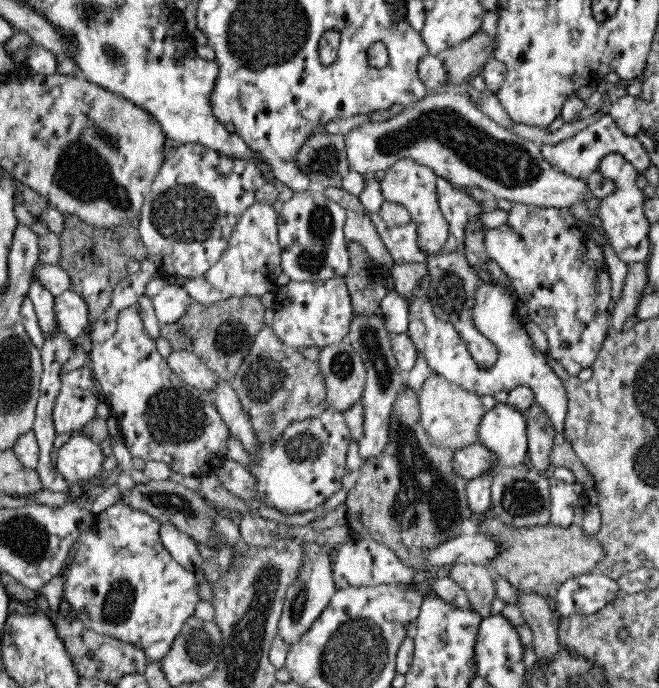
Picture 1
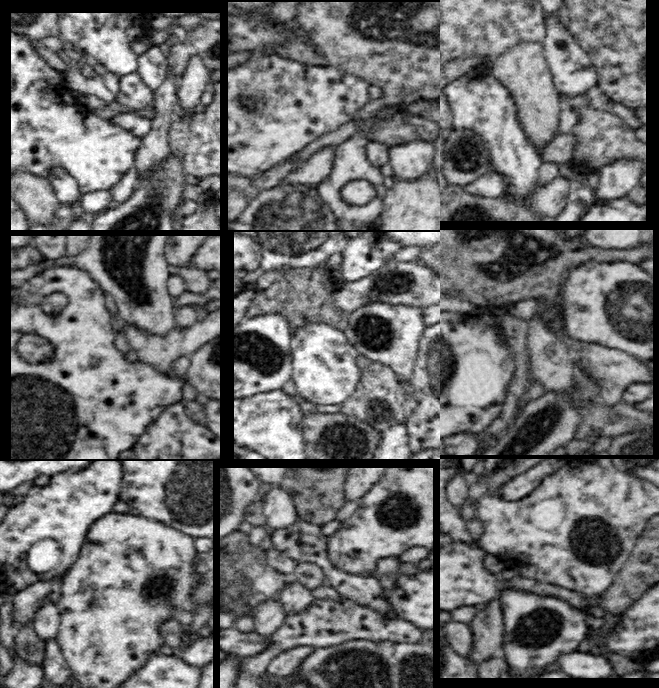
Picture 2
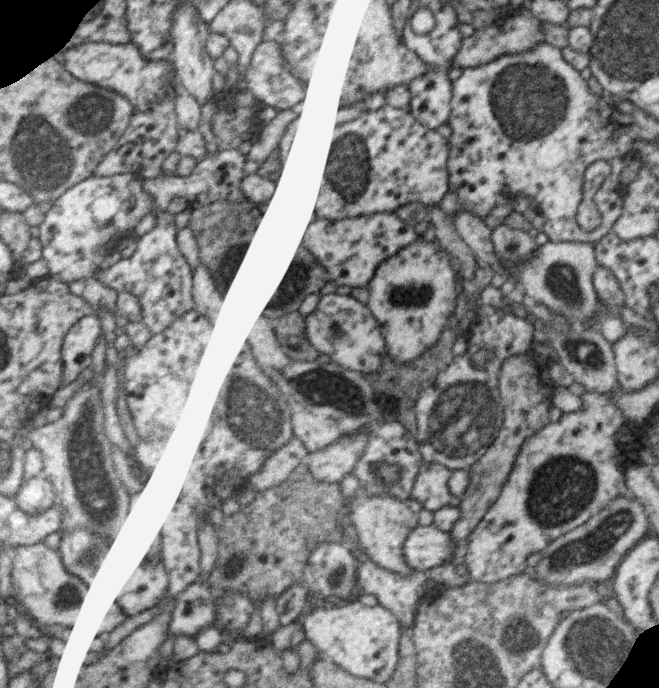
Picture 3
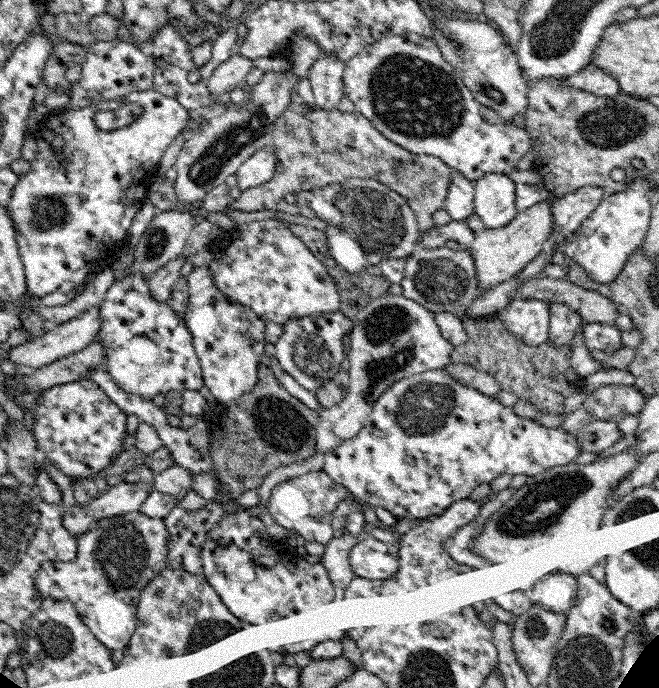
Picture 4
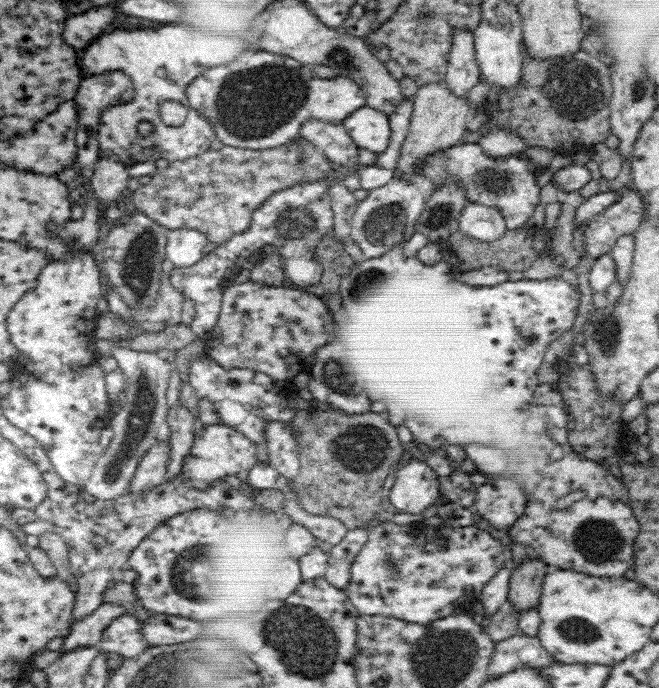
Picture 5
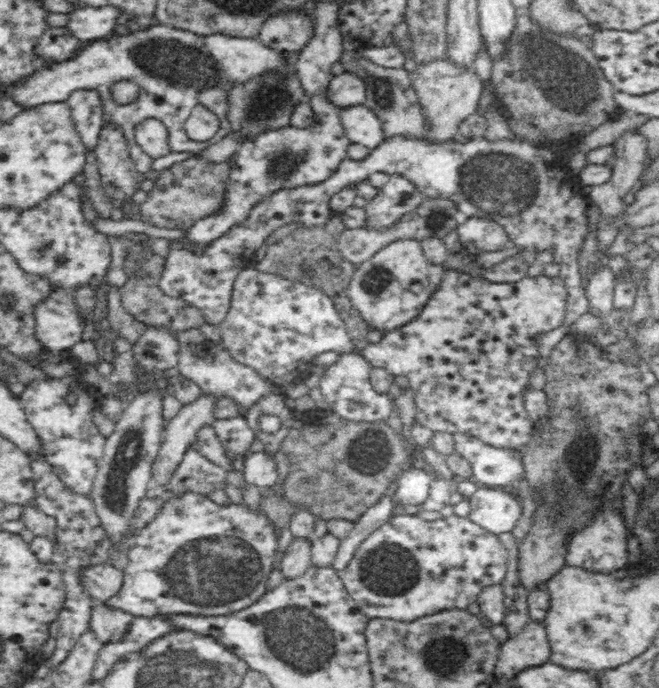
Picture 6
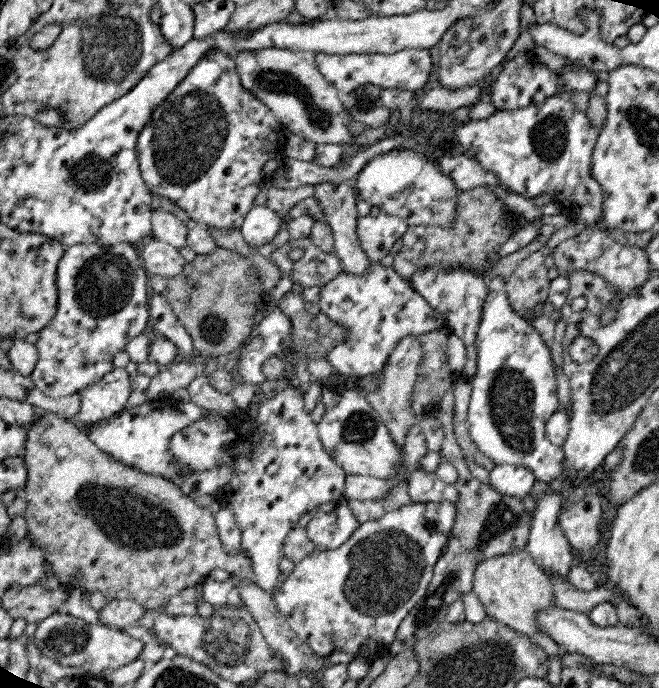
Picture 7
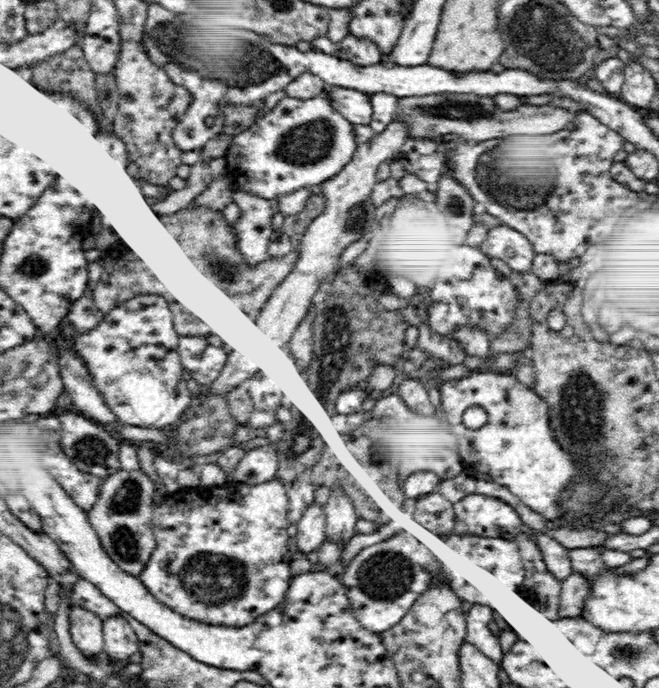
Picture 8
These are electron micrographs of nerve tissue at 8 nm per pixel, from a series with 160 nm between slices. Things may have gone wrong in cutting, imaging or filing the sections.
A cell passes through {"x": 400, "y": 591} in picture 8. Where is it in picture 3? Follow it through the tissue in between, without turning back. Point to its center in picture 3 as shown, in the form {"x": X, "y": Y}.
{"x": 88, "y": 222}

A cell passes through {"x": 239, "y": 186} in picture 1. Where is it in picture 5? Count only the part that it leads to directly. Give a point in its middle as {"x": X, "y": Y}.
{"x": 222, "y": 451}

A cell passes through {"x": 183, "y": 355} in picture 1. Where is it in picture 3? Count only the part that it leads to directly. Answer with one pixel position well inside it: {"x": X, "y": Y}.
{"x": 328, "y": 401}

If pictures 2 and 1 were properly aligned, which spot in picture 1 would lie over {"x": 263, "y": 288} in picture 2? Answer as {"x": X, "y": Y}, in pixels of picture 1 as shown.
{"x": 388, "y": 264}

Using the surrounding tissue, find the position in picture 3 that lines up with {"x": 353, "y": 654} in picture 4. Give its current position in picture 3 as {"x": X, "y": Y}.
{"x": 28, "y": 290}

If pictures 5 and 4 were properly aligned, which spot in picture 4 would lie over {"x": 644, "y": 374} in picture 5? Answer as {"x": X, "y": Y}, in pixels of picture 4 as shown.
{"x": 565, "y": 571}

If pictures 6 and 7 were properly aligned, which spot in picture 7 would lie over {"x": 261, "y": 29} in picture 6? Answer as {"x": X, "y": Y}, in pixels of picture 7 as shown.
{"x": 637, "y": 440}

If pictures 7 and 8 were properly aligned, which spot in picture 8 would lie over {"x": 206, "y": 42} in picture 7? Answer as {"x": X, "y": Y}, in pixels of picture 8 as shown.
{"x": 124, "y": 605}

